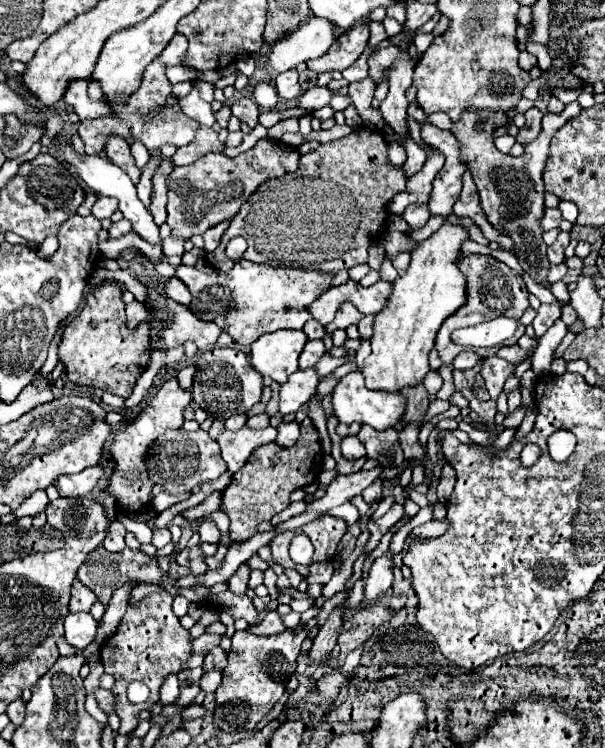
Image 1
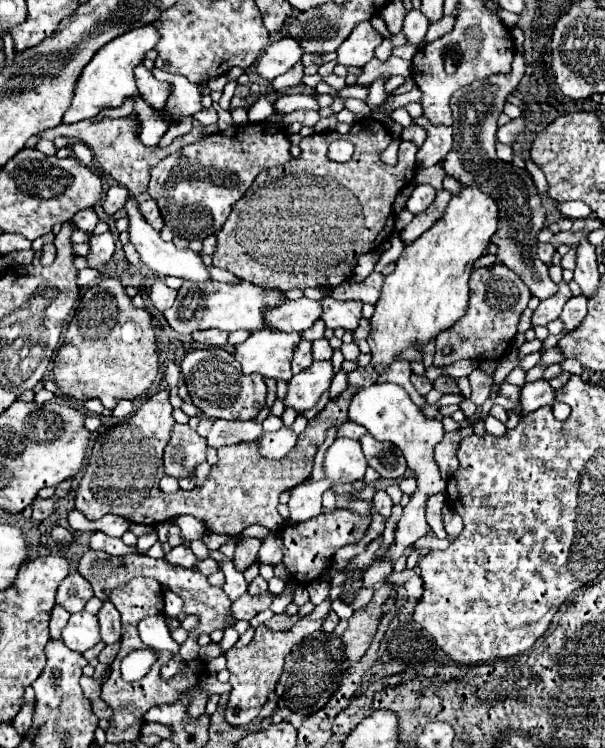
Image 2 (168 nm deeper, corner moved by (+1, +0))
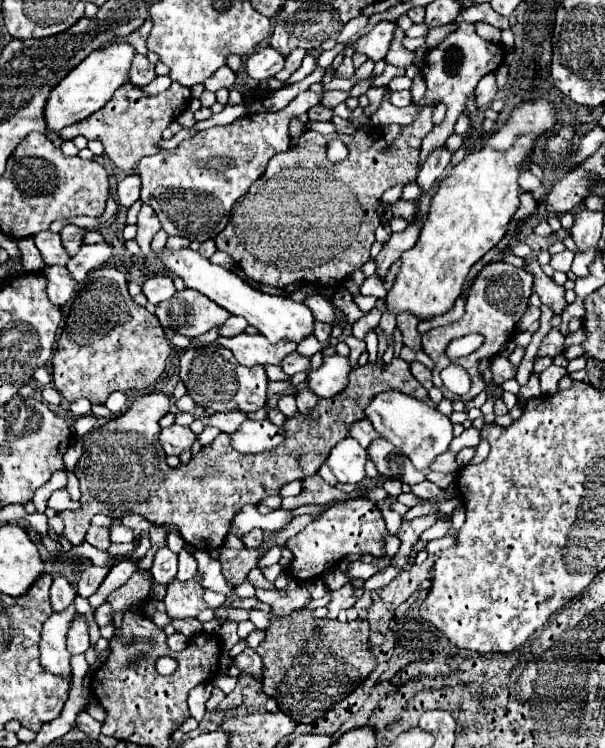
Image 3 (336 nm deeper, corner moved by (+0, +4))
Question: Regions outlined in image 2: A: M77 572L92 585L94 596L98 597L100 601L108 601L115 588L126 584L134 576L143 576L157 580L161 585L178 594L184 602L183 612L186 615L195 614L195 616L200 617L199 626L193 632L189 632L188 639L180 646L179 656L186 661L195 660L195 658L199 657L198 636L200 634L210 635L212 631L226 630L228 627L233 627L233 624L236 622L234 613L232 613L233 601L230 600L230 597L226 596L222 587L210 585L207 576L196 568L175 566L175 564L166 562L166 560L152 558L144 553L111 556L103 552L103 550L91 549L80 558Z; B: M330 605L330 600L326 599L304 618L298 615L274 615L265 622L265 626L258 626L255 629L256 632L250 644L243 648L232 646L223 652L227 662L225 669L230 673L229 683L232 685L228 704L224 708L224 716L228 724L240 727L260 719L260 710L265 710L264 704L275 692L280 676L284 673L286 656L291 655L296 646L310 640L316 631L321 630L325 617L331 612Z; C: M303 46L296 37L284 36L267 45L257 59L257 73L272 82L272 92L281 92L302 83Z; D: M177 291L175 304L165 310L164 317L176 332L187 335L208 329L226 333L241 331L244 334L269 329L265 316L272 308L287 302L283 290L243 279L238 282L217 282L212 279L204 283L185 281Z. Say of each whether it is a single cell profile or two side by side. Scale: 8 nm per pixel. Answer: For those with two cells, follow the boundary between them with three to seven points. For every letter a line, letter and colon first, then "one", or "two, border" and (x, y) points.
A: one
B: two, border (300, 616), (286, 630), (272, 630), (265, 626)
C: two, border (300, 62), (297, 62), (270, 80)
D: one

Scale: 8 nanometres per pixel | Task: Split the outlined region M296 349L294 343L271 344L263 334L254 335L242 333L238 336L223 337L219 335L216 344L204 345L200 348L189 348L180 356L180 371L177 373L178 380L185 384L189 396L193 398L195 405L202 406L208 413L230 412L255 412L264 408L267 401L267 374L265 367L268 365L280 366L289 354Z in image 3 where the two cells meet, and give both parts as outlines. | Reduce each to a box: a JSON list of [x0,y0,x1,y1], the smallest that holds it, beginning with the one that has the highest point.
[[217,333,296,367],[177,343,268,414]]

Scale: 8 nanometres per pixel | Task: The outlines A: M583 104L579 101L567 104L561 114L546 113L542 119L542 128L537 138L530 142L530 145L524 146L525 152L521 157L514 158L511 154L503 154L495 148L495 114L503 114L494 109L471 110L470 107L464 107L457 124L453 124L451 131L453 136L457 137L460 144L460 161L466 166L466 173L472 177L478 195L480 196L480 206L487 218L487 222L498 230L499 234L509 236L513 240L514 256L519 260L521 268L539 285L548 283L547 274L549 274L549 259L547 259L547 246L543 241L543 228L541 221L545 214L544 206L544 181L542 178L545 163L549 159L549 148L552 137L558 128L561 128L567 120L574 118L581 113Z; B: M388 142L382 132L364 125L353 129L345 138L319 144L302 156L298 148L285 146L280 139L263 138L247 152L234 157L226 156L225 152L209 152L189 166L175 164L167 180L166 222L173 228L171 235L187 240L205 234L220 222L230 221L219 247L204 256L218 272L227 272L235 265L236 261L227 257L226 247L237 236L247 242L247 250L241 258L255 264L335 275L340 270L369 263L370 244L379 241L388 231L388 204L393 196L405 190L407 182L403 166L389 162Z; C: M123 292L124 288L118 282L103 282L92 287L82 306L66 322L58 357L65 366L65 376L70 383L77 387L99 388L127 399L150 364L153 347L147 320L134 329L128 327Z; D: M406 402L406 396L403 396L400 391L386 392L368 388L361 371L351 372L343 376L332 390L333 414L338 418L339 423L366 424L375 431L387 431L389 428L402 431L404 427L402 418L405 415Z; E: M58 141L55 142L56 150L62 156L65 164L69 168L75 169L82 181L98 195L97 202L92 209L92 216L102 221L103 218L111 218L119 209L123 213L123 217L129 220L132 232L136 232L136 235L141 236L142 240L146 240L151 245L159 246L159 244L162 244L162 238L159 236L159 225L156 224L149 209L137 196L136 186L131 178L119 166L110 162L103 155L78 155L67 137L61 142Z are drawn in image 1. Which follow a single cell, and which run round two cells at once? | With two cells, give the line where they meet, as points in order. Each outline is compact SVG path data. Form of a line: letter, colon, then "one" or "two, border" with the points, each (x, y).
A: one
B: two, border (301, 156), (298, 166), (292, 172), (267, 179), (262, 183), (240, 206), (230, 221)
C: one
D: one
E: two, border (98, 195), (112, 196), (117, 200), (118, 208)

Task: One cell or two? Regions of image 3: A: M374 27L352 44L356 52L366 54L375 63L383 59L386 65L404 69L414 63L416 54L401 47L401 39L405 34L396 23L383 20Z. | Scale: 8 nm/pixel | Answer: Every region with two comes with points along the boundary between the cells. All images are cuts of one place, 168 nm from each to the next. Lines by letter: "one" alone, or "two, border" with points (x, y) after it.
A: two, border (397, 26), (393, 31), (393, 39), (384, 58)

